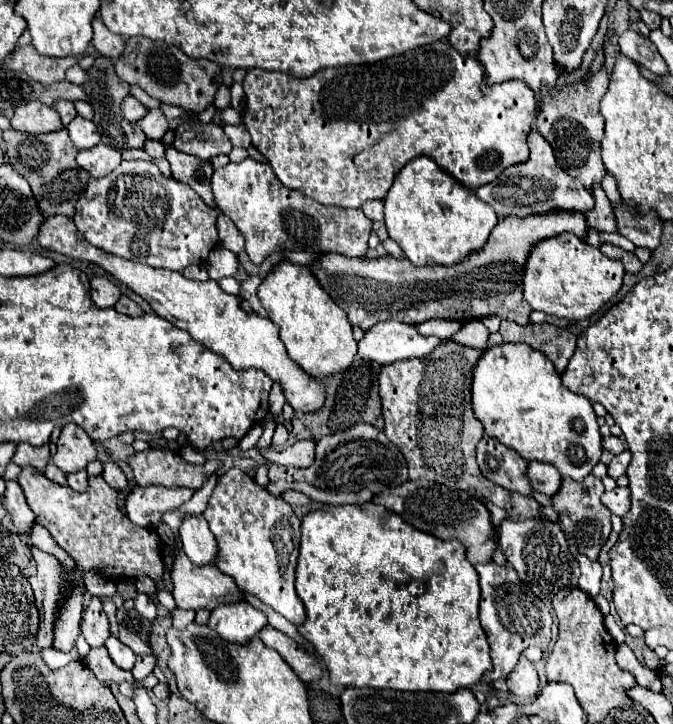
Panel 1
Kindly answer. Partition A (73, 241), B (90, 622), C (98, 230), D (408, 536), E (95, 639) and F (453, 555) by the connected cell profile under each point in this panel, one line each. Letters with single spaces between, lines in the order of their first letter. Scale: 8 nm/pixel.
A
B E
C
D F

